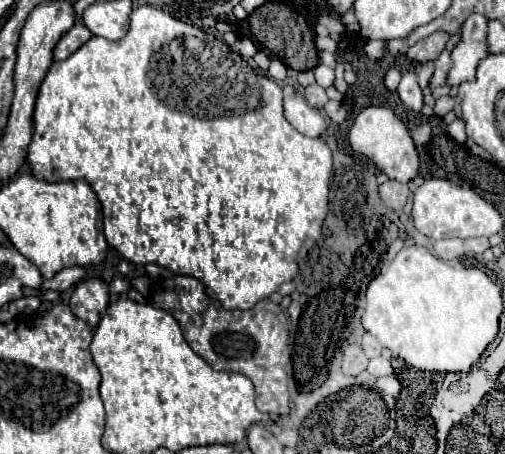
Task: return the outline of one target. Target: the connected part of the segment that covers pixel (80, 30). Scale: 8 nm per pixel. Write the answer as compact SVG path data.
M77 21L61 39L59 43L55 45L53 49L53 59L55 61L63 61L63 59L69 59L85 41L91 39L91 31L83 25L83 21Z

